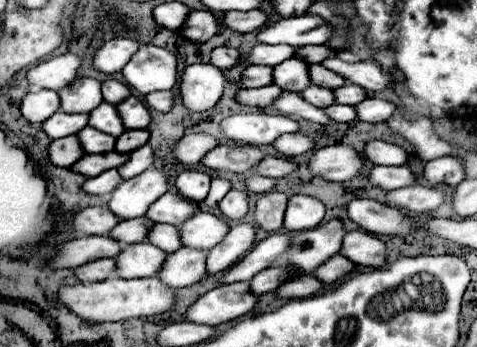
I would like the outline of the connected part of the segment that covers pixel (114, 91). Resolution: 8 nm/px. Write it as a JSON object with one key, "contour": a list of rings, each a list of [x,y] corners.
{"contour":[[[115,79],[103,81],[101,93],[103,93],[103,99],[105,99],[107,103],[111,103],[111,105],[117,105],[117,103],[121,103],[123,99],[127,99],[127,97],[131,95],[129,89],[127,89],[127,85],[125,85],[125,83],[119,83],[119,81],[115,81]]]}

